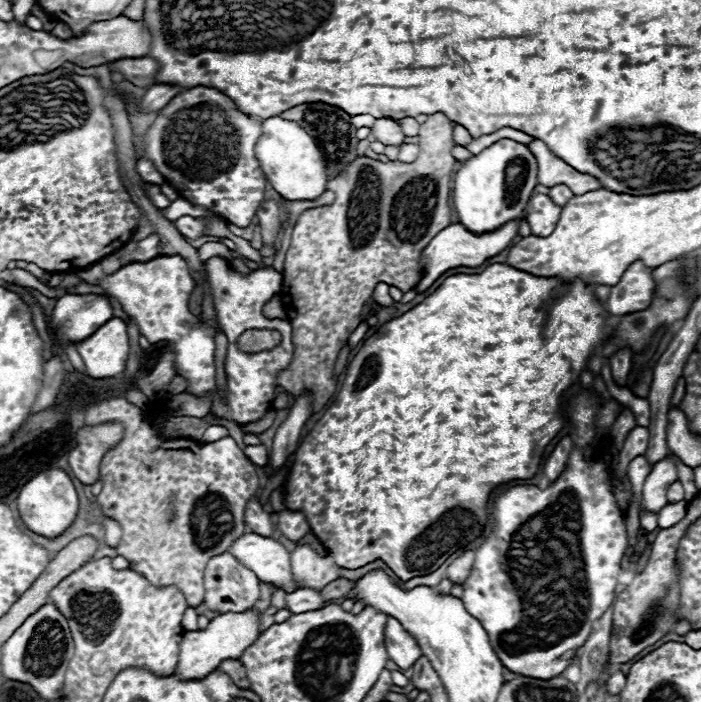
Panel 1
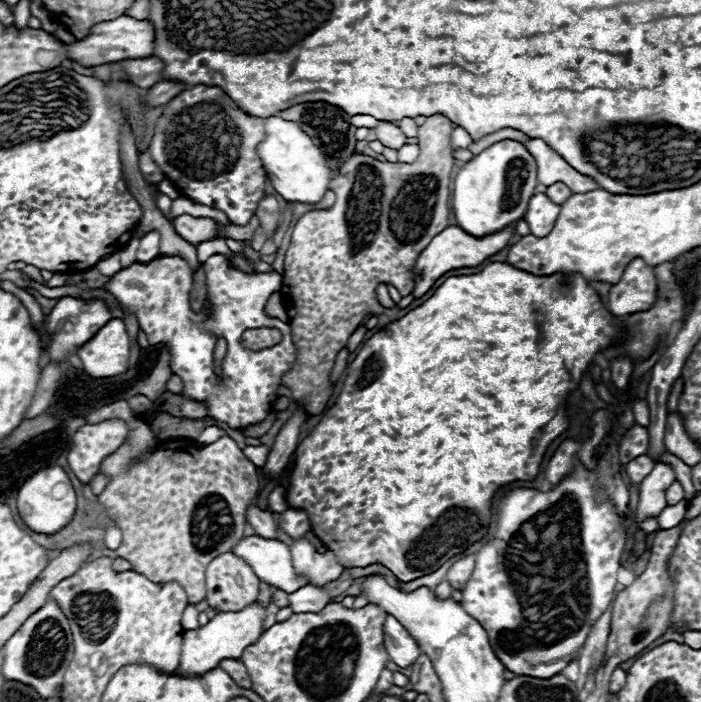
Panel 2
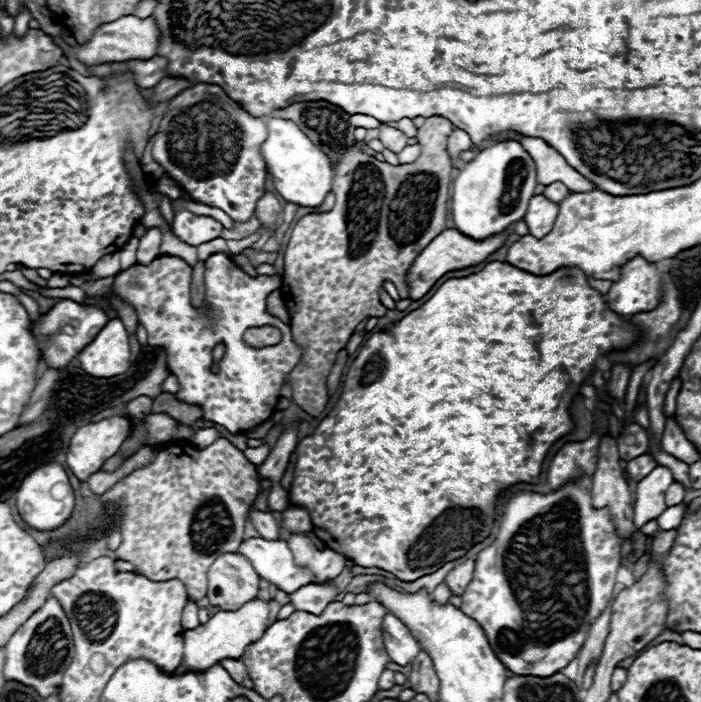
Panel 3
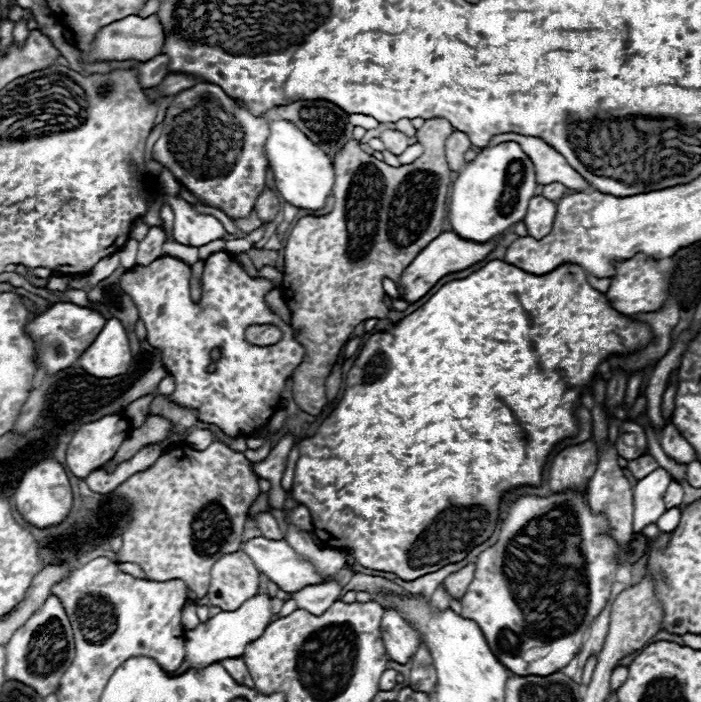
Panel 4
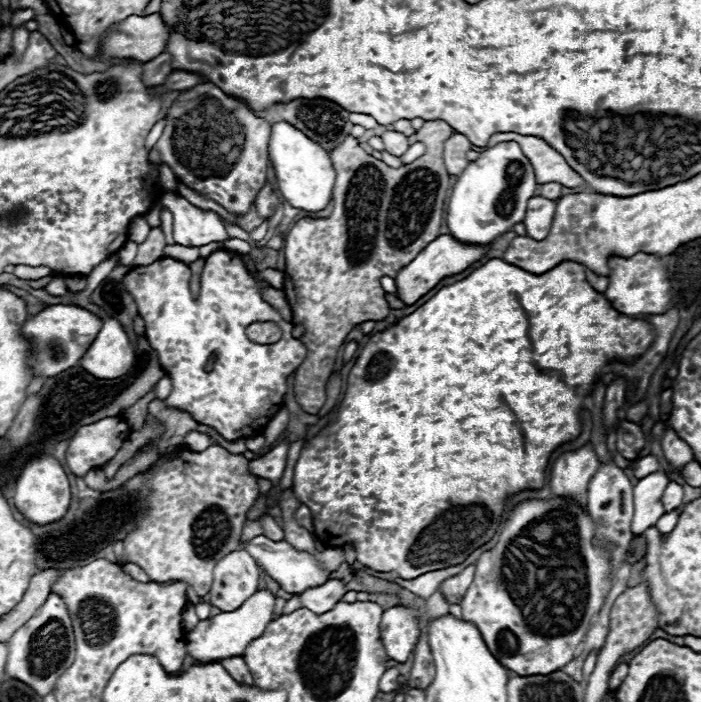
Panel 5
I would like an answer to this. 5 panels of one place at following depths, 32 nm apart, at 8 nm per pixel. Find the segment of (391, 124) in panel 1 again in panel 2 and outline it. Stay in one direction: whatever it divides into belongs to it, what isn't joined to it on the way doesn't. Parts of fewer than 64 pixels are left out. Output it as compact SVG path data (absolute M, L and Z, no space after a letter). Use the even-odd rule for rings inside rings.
M380 120L378 126L376 126L376 132L378 132L378 140L388 146L388 148L394 148L394 150L400 150L404 144L406 144L406 136L402 134L402 130L390 122L384 122Z

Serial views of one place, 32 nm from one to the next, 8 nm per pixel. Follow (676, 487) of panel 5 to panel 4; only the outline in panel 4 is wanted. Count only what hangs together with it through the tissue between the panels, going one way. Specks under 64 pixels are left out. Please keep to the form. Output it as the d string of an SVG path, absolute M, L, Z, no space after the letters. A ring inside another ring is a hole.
M670 482L670 486L664 492L664 506L666 506L666 510L680 506L682 504L682 496L684 496L682 486L678 482Z

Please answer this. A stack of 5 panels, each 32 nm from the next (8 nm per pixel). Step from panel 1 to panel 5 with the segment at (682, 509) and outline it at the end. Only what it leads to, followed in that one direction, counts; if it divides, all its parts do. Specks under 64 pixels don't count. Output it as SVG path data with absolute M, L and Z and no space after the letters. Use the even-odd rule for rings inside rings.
M672 510L672 512L666 512L664 516L658 518L656 528L658 528L662 534L666 534L666 532L670 532L670 530L676 526L676 522L678 522L678 510Z

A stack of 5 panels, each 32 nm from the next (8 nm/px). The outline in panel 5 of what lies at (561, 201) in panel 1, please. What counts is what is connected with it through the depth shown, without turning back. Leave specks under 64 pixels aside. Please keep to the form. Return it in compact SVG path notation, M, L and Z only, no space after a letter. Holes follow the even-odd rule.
M556 182L542 184L542 186L540 186L540 196L550 198L550 200L558 200L558 198L560 198L560 190L562 190L562 186L556 184Z

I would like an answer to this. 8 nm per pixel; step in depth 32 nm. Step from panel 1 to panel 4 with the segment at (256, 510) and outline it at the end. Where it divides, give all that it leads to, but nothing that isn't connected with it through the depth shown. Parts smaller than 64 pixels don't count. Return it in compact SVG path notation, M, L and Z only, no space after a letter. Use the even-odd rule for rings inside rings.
M268 512L258 514L254 520L258 522L258 528L262 530L262 536L264 536L264 538L270 538L270 540L282 540L282 538L284 538L278 522L276 522Z

